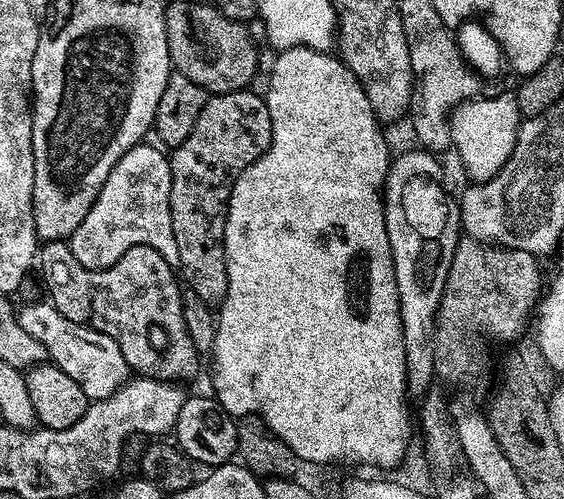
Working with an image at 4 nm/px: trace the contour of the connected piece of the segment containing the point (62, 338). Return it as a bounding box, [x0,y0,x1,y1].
[17,302,132,402]

